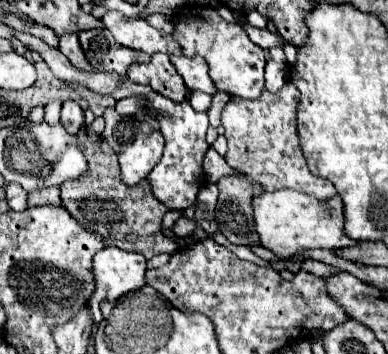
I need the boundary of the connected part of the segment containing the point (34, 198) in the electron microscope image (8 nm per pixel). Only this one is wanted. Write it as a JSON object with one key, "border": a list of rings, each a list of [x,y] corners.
{"border":[[[59,186],[51,188],[41,188],[35,192],[29,192],[29,206],[43,206],[43,204],[61,204],[59,198]]]}

